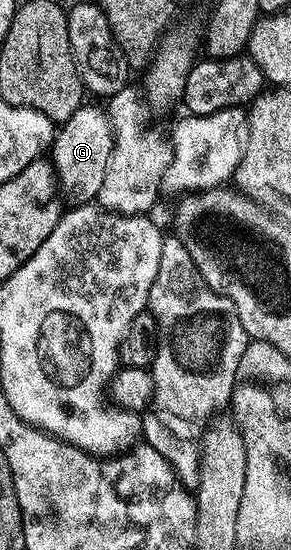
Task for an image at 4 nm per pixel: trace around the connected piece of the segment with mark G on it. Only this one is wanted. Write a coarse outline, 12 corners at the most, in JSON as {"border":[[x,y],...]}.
{"border":[[83,103],[53,134],[60,189],[95,200],[114,146],[110,114]]}

